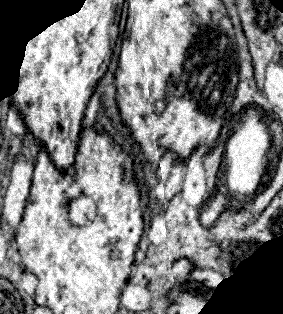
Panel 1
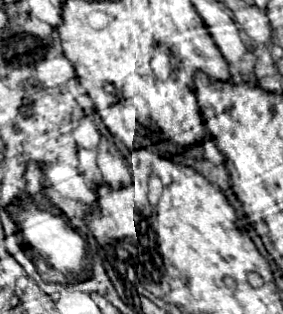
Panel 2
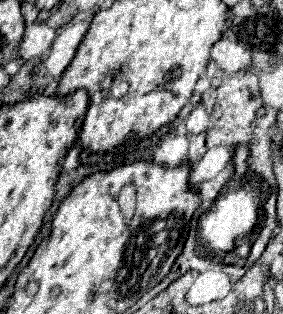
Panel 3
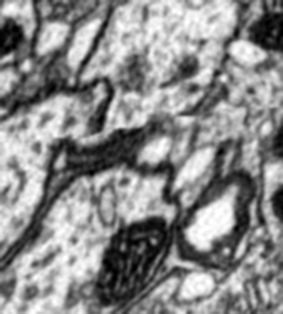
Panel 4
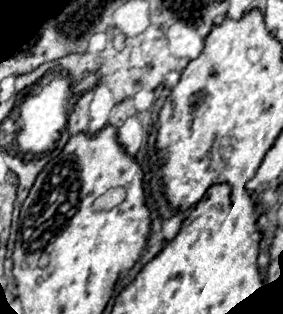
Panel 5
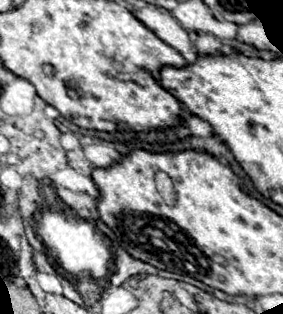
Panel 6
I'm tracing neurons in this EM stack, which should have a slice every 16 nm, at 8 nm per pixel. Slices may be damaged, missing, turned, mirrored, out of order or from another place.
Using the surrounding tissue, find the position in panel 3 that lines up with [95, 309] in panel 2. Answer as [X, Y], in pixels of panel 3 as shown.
[192, 288]

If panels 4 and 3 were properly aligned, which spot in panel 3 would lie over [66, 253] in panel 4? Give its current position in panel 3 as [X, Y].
[85, 250]

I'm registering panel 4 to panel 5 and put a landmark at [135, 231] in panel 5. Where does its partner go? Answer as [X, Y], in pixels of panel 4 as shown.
[73, 193]

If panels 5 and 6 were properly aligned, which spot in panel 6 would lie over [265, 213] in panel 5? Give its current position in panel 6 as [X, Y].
[221, 48]

